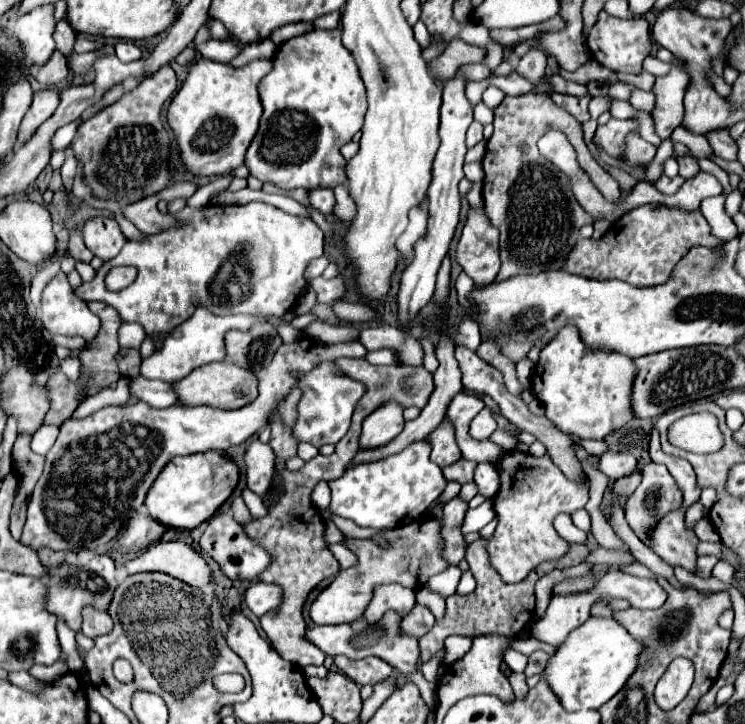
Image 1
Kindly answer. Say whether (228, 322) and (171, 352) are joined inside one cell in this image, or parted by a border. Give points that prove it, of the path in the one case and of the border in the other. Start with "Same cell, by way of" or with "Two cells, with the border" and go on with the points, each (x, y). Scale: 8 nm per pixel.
Same cell, by way of (199, 336)

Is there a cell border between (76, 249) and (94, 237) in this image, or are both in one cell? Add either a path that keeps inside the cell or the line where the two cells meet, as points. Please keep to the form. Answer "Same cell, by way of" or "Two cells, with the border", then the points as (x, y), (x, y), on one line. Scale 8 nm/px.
Two cells, with the border (80, 233), (80, 235), (82, 235), (83, 237), (85, 246), (87, 246), (87, 248), (91, 250), (91, 252), (94, 254), (94, 257)

